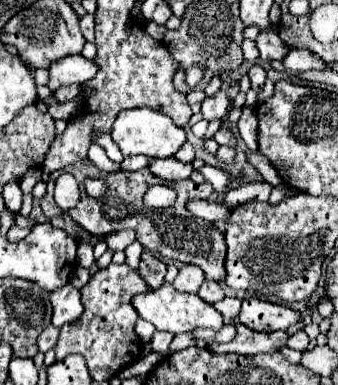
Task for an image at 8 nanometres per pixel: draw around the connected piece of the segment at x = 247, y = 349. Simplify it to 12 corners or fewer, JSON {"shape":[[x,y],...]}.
{"shape":[[236,324],[236,336],[208,342],[214,354],[262,354],[286,344],[286,332],[254,332]]}

